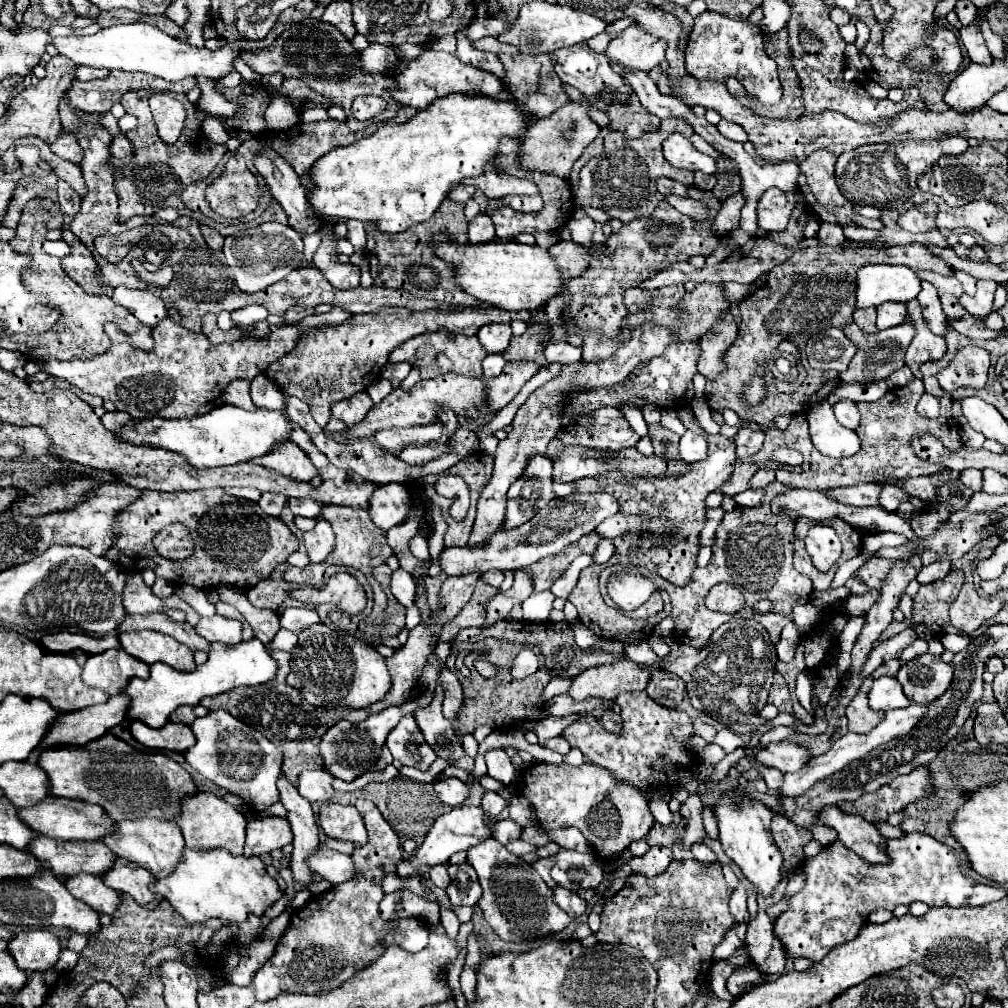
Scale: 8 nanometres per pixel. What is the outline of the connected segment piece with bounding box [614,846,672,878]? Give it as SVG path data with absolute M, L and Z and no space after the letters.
M652 846L644 856L628 860L614 874L616 874L616 878L624 878L624 876L632 876L632 874L658 876L658 874L662 874L668 868L670 862L672 862L672 850L670 848L666 848L666 846Z

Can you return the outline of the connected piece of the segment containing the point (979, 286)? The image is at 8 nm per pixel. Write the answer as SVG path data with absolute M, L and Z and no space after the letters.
M978 280L976 282L976 294L974 296L962 294L960 296L960 304L974 318L984 318L992 310L992 302L994 302L996 288L998 288L998 284L992 282L992 280Z

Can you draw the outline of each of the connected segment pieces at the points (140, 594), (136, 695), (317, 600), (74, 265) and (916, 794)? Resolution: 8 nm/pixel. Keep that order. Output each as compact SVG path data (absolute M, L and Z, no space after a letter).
M130 574L126 578L126 588L122 592L122 606L128 614L154 614L162 612L164 606L168 608L180 608L186 613L186 622L195 627L201 616L186 602L182 602L178 596L170 598L158 598L154 596L152 588L144 584L142 574Z
M252 638L248 642L240 642L236 646L226 646L226 644L210 644L208 660L198 666L194 672L176 672L170 666L164 666L162 662L156 662L150 666L150 676L148 680L142 678L132 678L122 694L130 698L130 706L126 708L126 718L128 720L140 720L148 724L150 728L162 728L168 720L168 716L182 704L196 706L204 696L216 696L222 692L230 692L238 686L256 686L264 684L268 680L276 678L276 660L268 654L266 646L258 640Z
M336 574L324 588L305 586L292 592L302 604L334 604L348 614L358 614L366 606L366 596L360 584L350 574Z
M64 216L62 234L64 240L70 244L70 254L62 258L62 268L88 292L88 294L104 294L104 286L100 284L100 278L96 276L96 260L92 252L70 232L70 216Z
M920 766L906 776L894 778L890 784L882 786L880 790L872 794L864 794L856 802L838 804L838 808L848 814L858 814L868 822L878 822L878 820L886 820L894 812L900 812L906 804L912 804L914 800L930 792L934 792L934 788L930 784L928 770Z

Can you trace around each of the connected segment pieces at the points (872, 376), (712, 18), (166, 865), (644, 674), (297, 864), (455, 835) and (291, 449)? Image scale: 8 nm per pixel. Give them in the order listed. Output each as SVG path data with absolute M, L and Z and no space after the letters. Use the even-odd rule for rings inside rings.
M902 322L896 328L888 328L878 334L864 334L856 324L848 324L844 328L844 334L856 344L858 352L856 352L850 368L840 374L840 380L842 382L874 382L874 380L888 378L894 370L904 366L904 352L908 348L908 344L912 342L912 336L916 334L916 330L912 328L910 322ZM878 354L880 354L880 358L878 358Z
M704 12L694 20L690 42L686 48L686 70L698 80L724 82L726 78L738 78L746 92L758 98L764 106L776 106L782 98L782 88L778 82L776 62L766 56L762 48L762 32L748 20L730 20L726 16Z
M142 818L142 820L122 820L116 826L116 832L102 838L102 842L120 858L130 860L134 864L140 864L148 872L152 872L156 878L166 878L170 876L176 866L182 860L184 852L184 836L178 828L178 824L172 820L152 820L152 818Z
M630 658L620 660L618 664L592 668L576 676L570 684L568 694L576 702L584 702L588 698L614 700L620 692L644 690L650 680L650 668L644 668Z
M282 774L278 780L278 792L280 792L280 802L286 808L286 818L292 824L292 832L294 832L294 852L292 852L292 872L294 872L294 880L310 886L312 882L312 872L308 872L304 860L308 856L308 852L316 850L320 844L320 836L318 836L318 824L312 812L312 806L308 804L308 800L304 800L298 790L286 780L286 776Z
M458 806L458 808L452 808L448 814L440 816L440 818L434 822L434 826L432 826L430 834L426 836L424 844L416 850L414 858L400 862L400 868L398 868L400 876L406 880L406 878L410 878L412 872L420 872L424 866L448 864L448 860L450 860L450 856L452 856L454 852L468 850L468 848L472 848L474 844L484 842L484 840L490 836L490 830L492 830L492 826L484 826L484 816L486 816L486 812L484 812L480 806L478 806L478 808L476 808L476 806Z
M286 440L282 444L276 444L266 456L260 456L256 460L252 460L254 464L278 470L286 476L292 476L296 480L302 482L310 482L318 470L314 468L314 464L308 460L306 452L302 452L294 442Z

